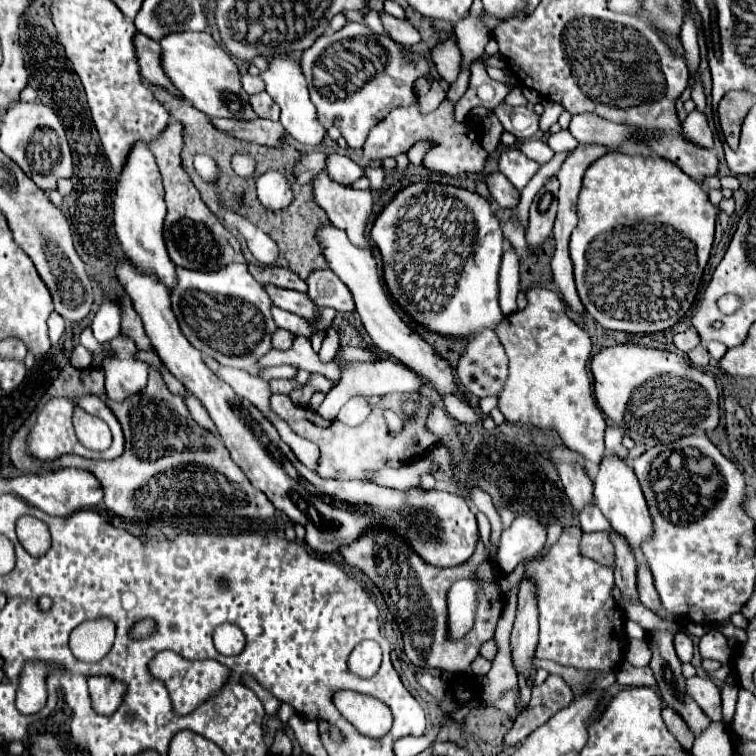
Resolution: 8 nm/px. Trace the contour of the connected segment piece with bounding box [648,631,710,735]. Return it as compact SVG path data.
M650 631L648 633L648 647L652 651L648 667L654 671L658 689L662 699L668 707L676 709L688 727L698 735L702 733L710 721L704 717L702 709L684 693L684 677L682 677L682 663L672 645L674 633L672 631Z

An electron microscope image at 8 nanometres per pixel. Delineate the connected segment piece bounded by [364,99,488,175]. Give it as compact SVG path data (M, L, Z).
M444 99L440 107L432 113L422 115L418 101L408 107L398 107L384 121L374 125L368 133L368 139L364 143L364 155L372 161L384 159L384 157L396 157L404 151L408 151L418 141L432 141L434 147L424 155L422 165L430 171L440 171L446 175L460 175L460 173L482 173L484 161L488 153L480 145L478 131L472 127L470 121L458 123L454 119L454 103Z

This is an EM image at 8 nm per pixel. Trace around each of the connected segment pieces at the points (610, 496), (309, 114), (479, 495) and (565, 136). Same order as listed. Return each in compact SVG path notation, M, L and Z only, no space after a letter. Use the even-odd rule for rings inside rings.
M616 455L602 457L602 461L598 465L598 473L594 477L594 503L608 517L612 529L616 529L618 533L624 533L624 537L628 537L628 543L632 545L634 553L640 557L642 541L646 541L652 535L652 517L648 513L646 499L642 495L638 477L636 477L630 461L616 457Z
M274 55L270 61L268 61L268 69L266 71L260 71L260 77L262 81L266 83L266 91L268 95L280 105L282 113L280 113L280 123L284 125L284 129L300 143L304 145L312 145L312 147L318 147L326 135L326 129L320 125L318 117L316 117L316 107L314 103L310 101L310 95L308 95L308 85L306 85L306 79L302 75L302 69L300 69L300 61L292 55Z
M472 489L470 491L470 497L474 501L474 505L490 519L490 525L492 525L492 543L494 543L494 551L490 555L490 561L492 565L496 565L496 545L498 545L498 539L500 539L500 533L502 533L502 521L500 521L500 515L492 503L492 499L486 495L486 491L482 489Z
M562 130L562 135L559 133L551 134L548 144L555 153L561 153L574 150L578 145L578 141L568 130Z

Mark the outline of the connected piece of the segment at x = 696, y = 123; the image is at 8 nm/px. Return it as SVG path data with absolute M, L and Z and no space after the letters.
M700 111L688 113L688 117L680 123L680 127L682 127L680 133L686 141L700 145L704 149L712 149L712 131L708 127L704 113L700 113Z

